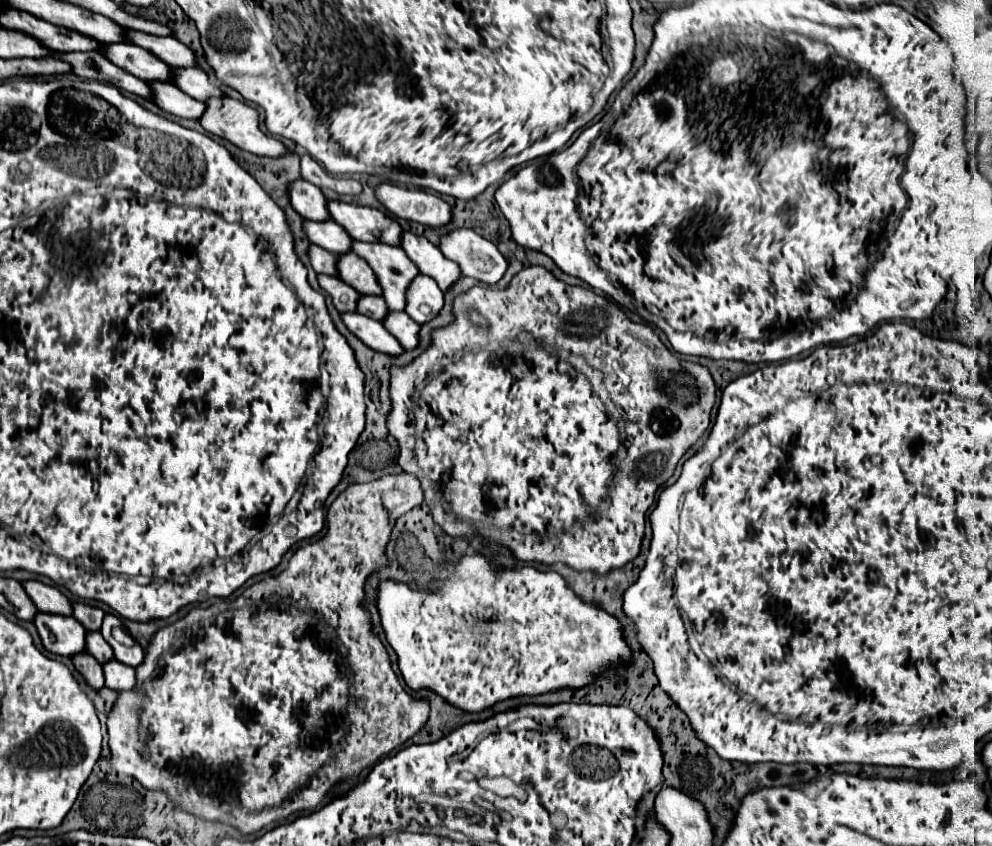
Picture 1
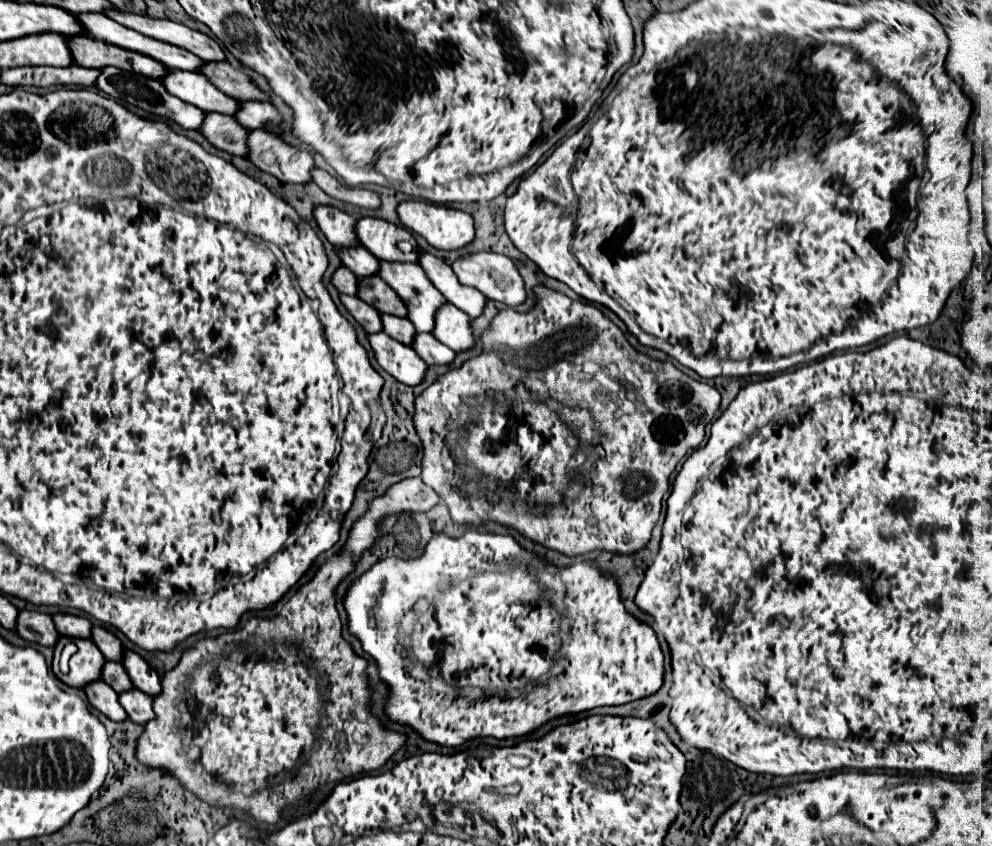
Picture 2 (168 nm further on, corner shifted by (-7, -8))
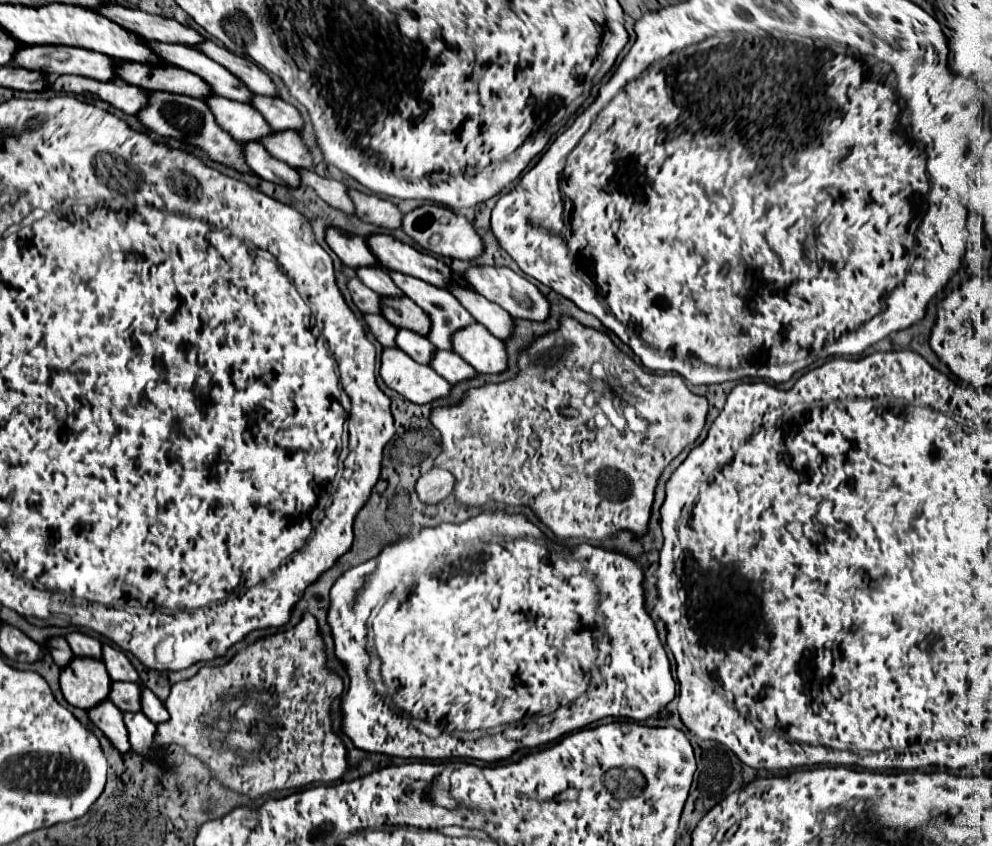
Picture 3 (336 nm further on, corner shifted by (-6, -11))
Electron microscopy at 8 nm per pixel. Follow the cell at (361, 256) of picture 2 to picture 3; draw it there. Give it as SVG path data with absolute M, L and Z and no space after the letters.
M365 266L365 268L357 268L357 278L369 286L373 292L377 292L379 296L401 296L399 290L395 288L395 284L389 280L387 270L383 270L381 266Z

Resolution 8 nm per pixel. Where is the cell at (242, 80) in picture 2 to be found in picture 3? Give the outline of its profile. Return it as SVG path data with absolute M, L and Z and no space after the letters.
M253 94L251 98L251 106L257 108L263 118L267 120L267 124L271 128L277 130L287 130L287 128L295 128L299 130L303 120L301 120L301 114L295 106L287 104L285 100L277 98L277 96L263 96L263 94Z

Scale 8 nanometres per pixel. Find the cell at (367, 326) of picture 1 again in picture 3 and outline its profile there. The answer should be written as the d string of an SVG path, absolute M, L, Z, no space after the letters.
M383 348L381 356L383 382L415 404L427 404L447 396L451 384L443 380L431 366L417 364L401 348Z

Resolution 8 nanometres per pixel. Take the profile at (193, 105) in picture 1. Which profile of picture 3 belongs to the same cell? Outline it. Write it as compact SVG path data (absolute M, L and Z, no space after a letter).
M245 142L243 144L243 158L245 164L261 178L287 184L287 186L299 186L299 174L295 168L283 164L281 160L275 160L259 142Z

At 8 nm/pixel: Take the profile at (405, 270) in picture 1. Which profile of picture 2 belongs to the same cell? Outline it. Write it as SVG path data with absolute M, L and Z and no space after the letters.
M380 263L380 277L402 297L416 331L432 333L434 317L446 297L432 285L418 263Z

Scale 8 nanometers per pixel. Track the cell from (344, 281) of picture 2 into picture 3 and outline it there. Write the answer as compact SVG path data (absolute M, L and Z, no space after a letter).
M357 278L349 280L347 284L349 292L351 292L351 298L353 298L353 304L365 314L379 314L379 294L375 294L373 290L369 290L363 282L359 282Z

